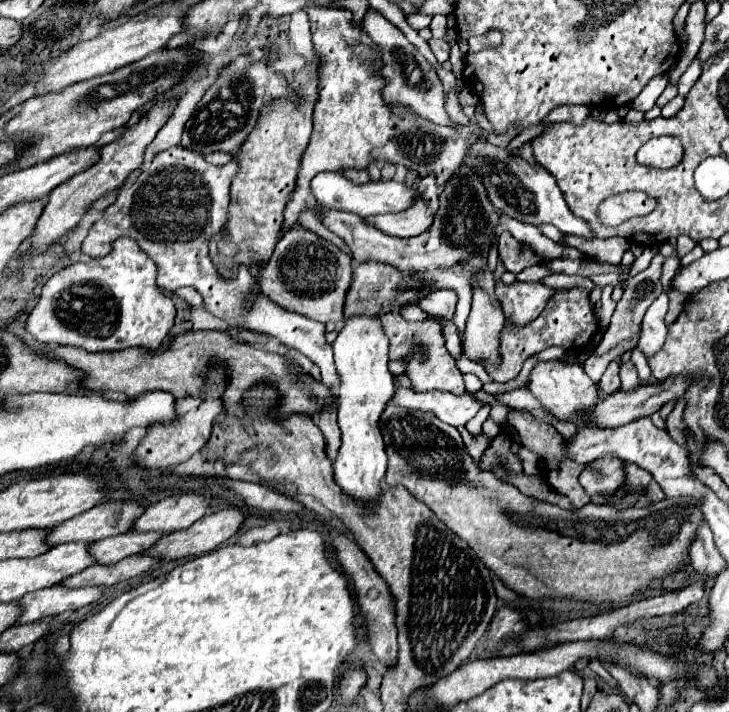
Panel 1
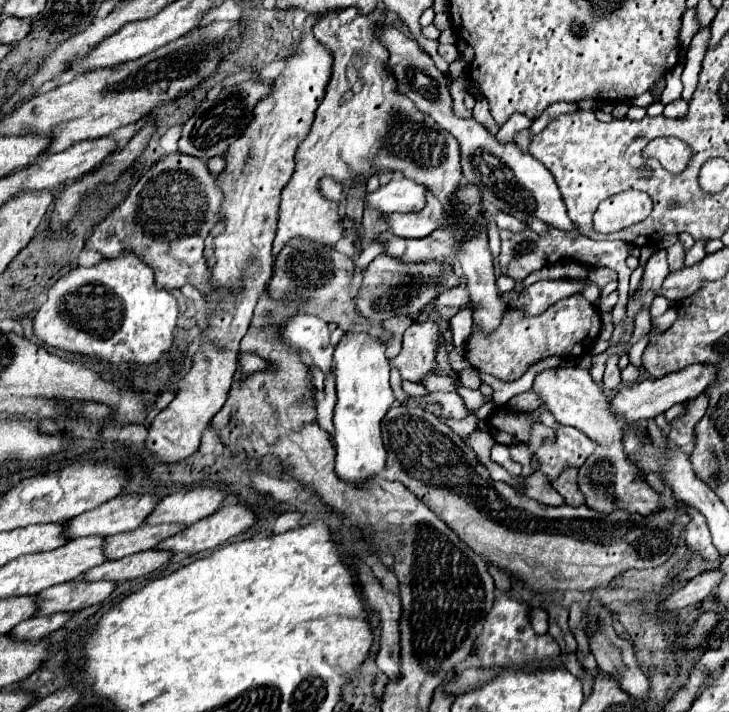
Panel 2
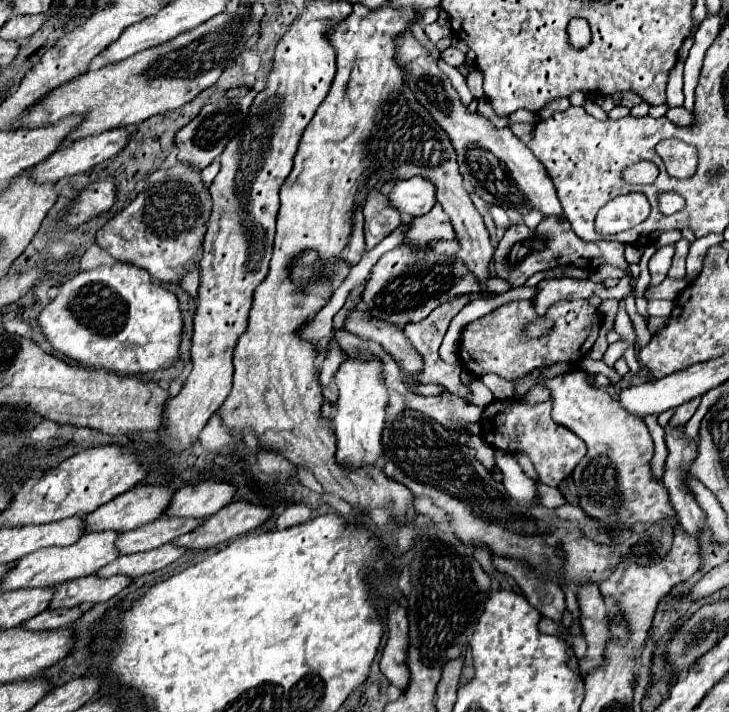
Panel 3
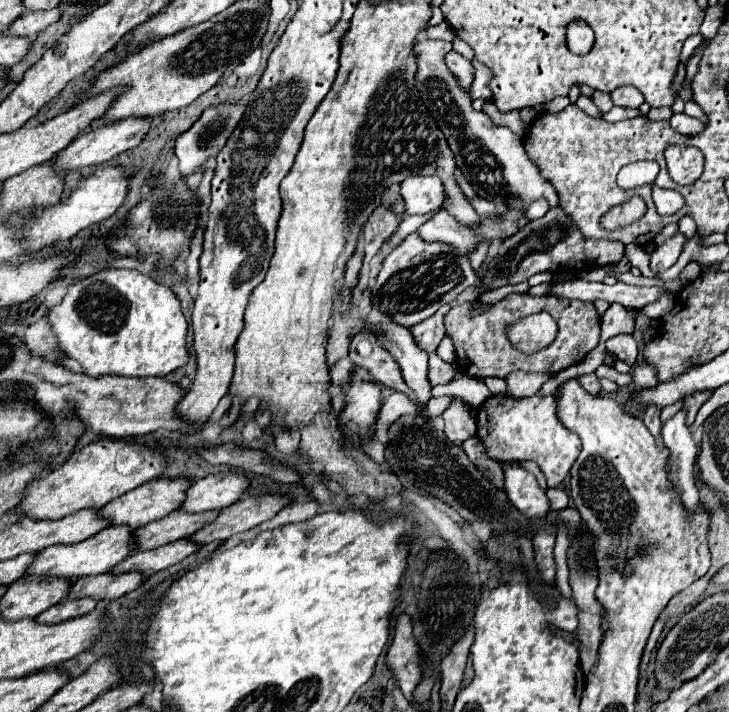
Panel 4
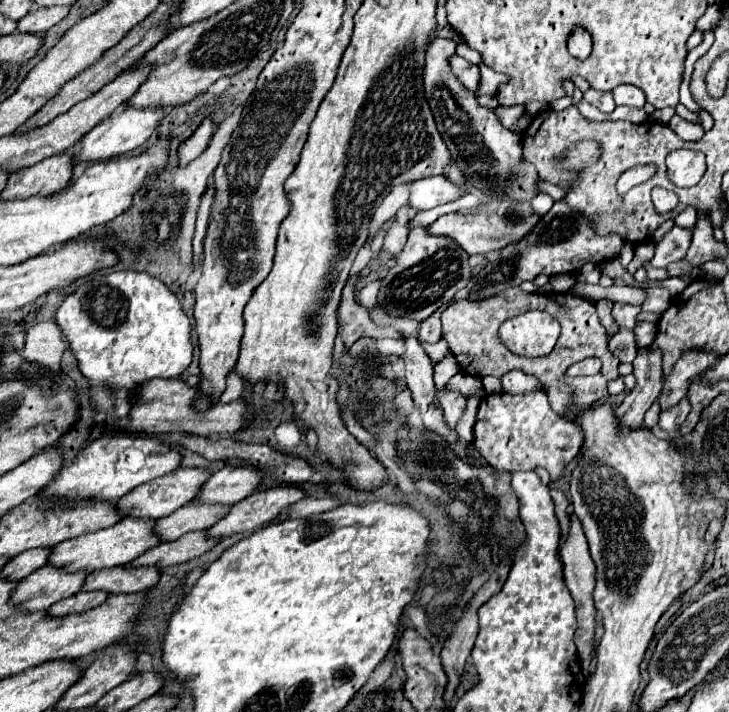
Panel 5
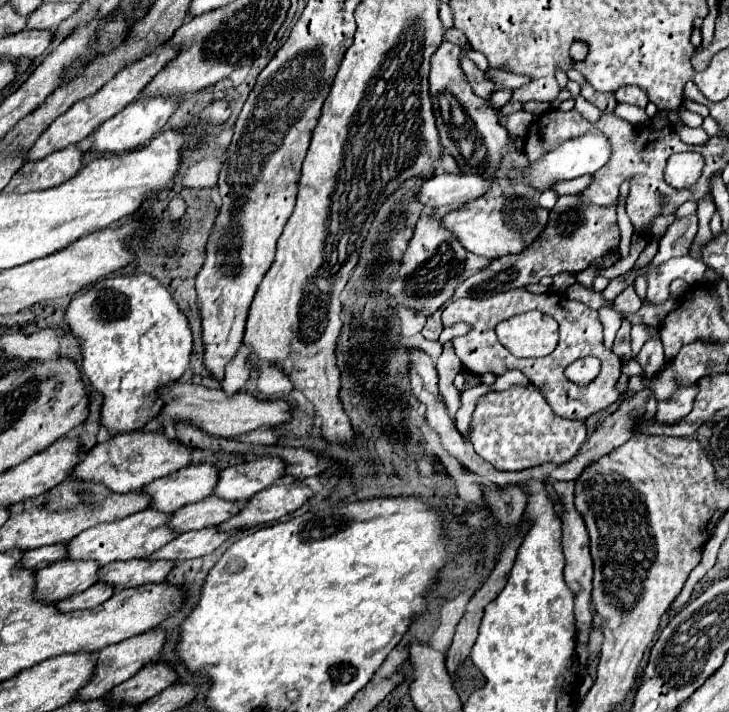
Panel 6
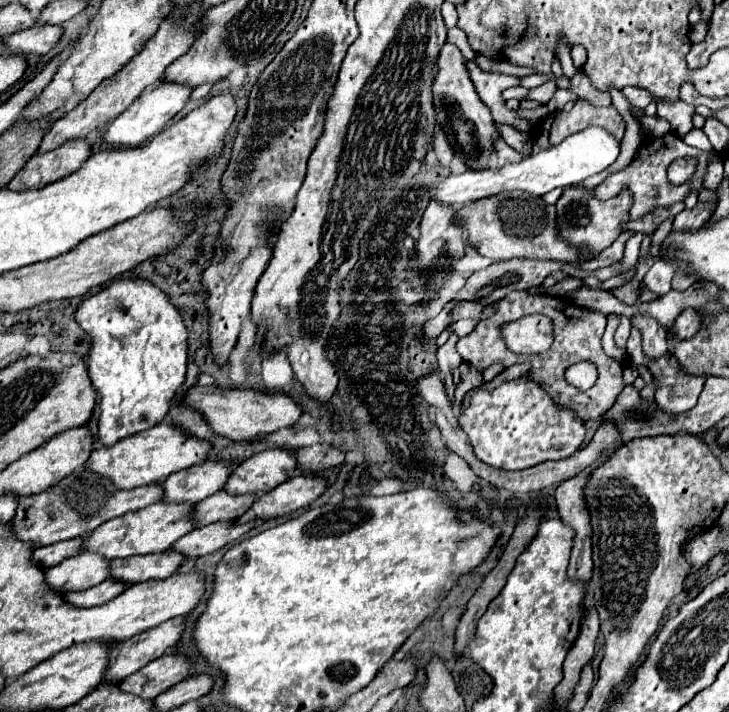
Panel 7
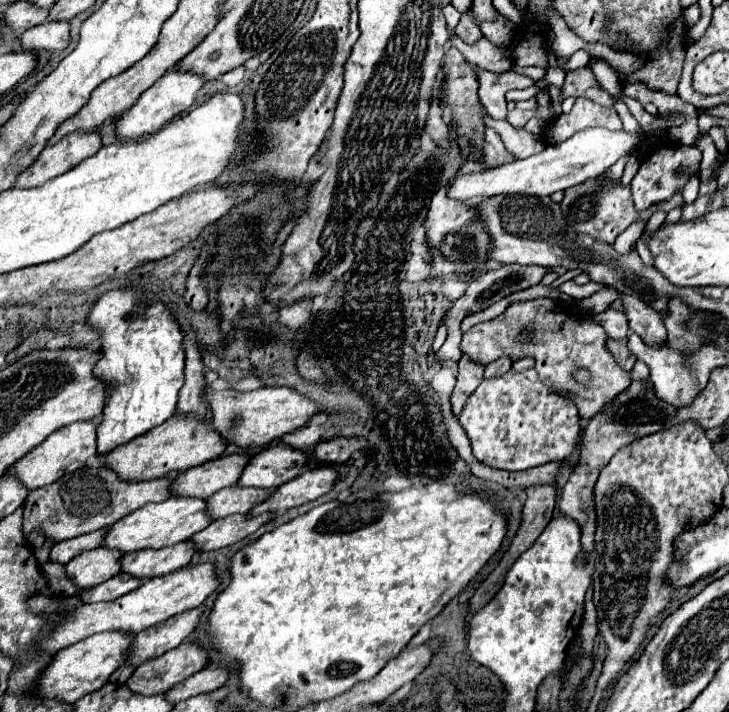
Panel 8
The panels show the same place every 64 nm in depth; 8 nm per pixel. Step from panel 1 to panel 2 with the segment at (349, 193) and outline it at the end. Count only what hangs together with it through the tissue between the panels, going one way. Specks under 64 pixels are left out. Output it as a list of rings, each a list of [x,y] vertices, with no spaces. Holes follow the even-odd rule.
[[[332,178],[320,180],[320,190],[322,190],[322,196],[328,196],[328,200],[340,200],[340,204],[344,204],[346,200],[346,190],[340,188],[340,184],[336,184],[336,180]],[[398,178],[366,196],[366,204],[382,212],[420,212],[426,206],[426,186]]]

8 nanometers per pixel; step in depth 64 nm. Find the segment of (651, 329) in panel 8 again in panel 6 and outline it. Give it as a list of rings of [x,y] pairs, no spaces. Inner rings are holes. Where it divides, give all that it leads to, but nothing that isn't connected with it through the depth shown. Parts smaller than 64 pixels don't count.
[[[654,330],[652,336],[646,340],[646,344],[642,346],[642,350],[640,350],[636,360],[644,368],[646,378],[654,376],[664,366],[666,358],[664,358],[664,348],[662,348],[662,340],[660,340],[660,332],[658,330]]]

